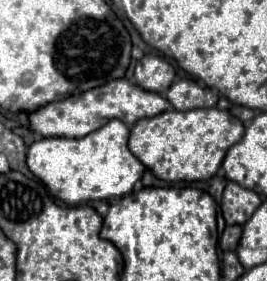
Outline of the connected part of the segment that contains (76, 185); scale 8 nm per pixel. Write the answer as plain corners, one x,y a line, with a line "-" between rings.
119,119
107,121
103,127
81,139
39,139
29,145
27,167
47,185
53,197
61,199
67,205
123,197
133,189
133,185
141,179
145,171
143,163
127,149
127,139
129,129

